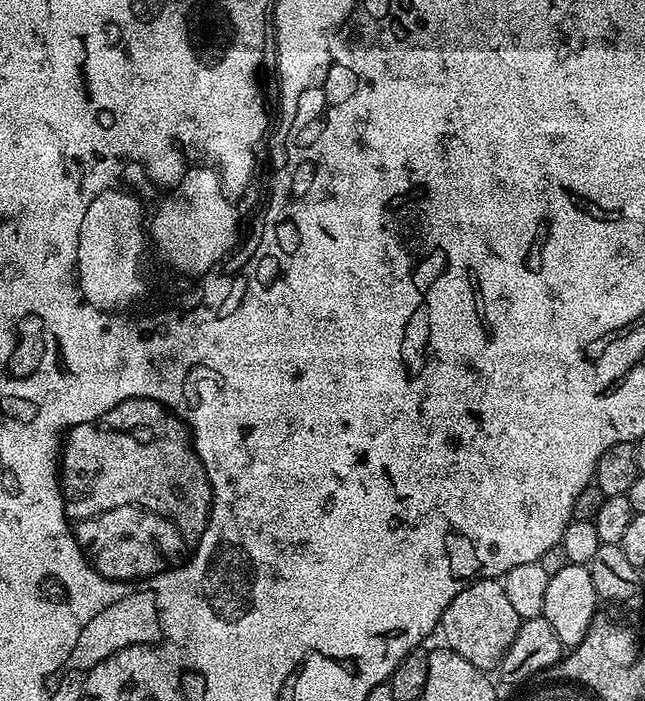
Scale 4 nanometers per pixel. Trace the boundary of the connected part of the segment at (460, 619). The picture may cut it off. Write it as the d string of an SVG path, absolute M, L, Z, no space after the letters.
M499 579L473 580L446 606L440 619L439 631L444 632L443 643L457 652L466 662L481 670L495 669L506 654L514 634L521 626L520 615L506 599L506 590Z

